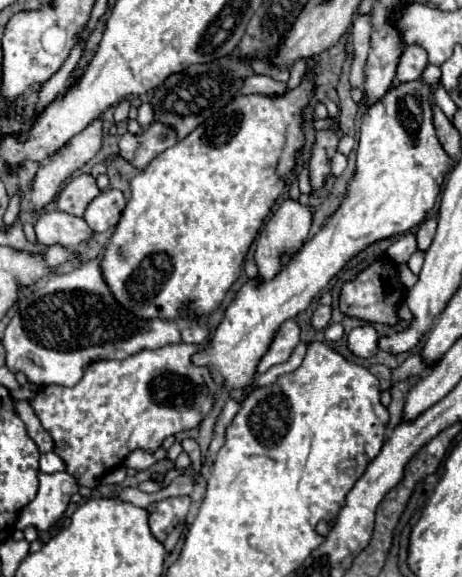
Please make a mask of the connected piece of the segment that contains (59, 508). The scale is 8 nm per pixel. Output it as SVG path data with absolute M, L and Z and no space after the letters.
M41 473L37 497L19 513L17 529L33 525L39 531L49 531L65 513L73 493L79 491L79 483L67 473Z

